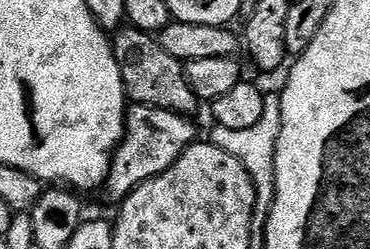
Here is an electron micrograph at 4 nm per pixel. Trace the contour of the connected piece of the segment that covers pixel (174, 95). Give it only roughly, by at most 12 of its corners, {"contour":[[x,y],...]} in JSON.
{"contour":[[125,26],[114,51],[132,104],[193,115],[185,65]]}

